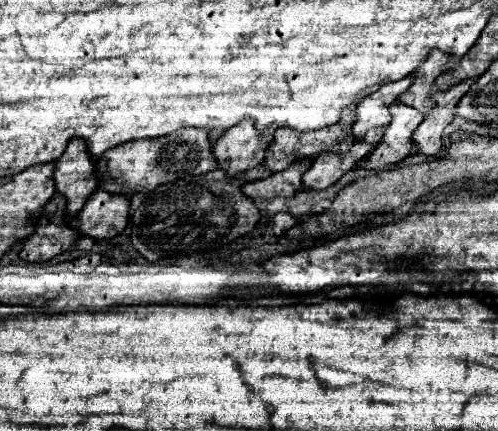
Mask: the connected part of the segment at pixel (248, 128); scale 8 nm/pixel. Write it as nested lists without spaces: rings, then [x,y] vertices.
[[[244,118],[214,142],[214,156],[218,166],[234,176],[264,162],[264,152],[272,140],[272,132],[258,130],[250,118]]]

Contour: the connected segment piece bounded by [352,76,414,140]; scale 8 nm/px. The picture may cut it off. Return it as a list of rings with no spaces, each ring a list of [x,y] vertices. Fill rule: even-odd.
[[[414,76],[402,78],[402,82],[390,82],[382,86],[378,92],[370,94],[356,106],[356,122],[352,126],[356,140],[362,140],[370,128],[388,126],[390,124],[390,104],[398,100],[398,96],[414,82]]]

